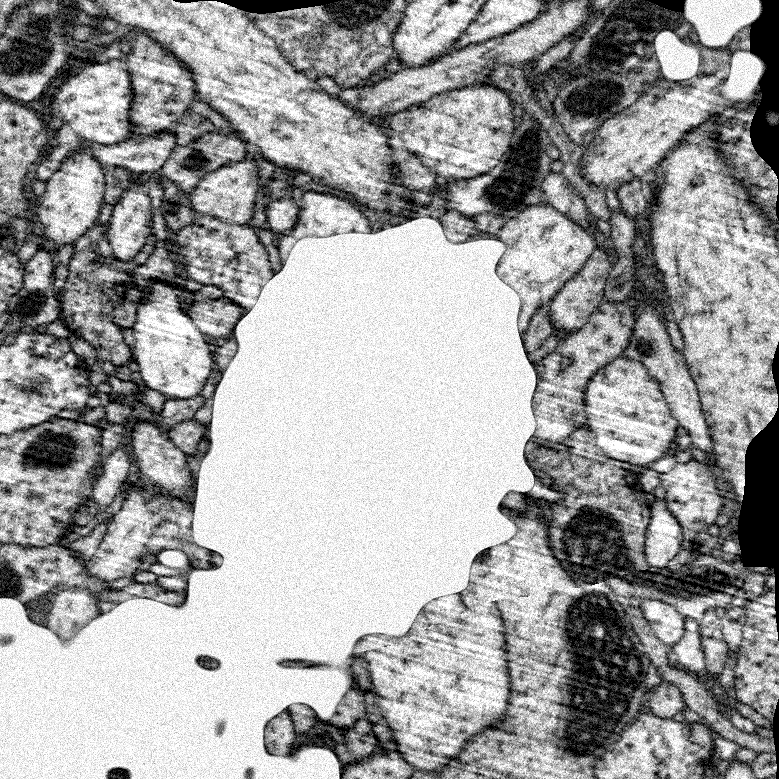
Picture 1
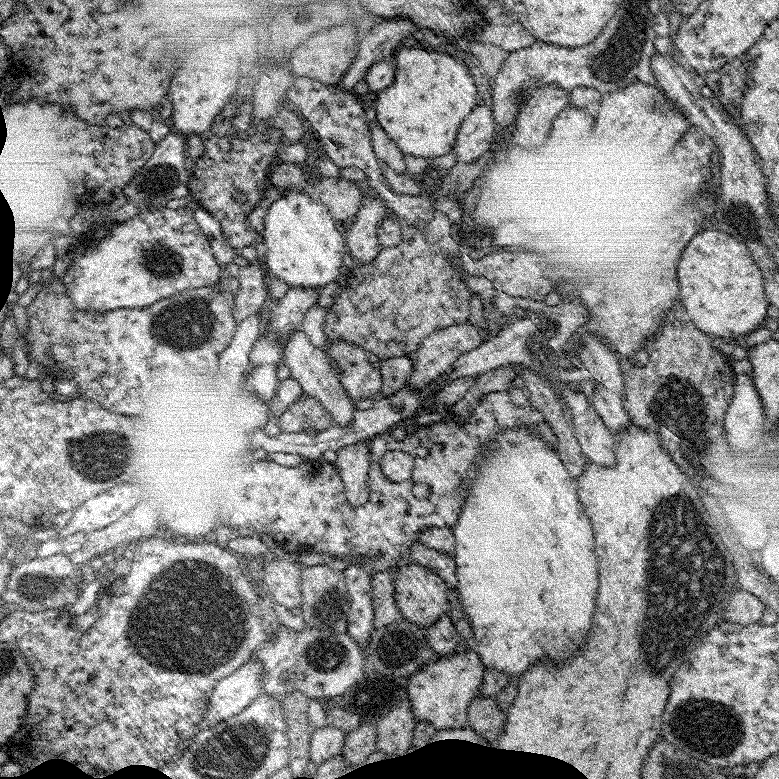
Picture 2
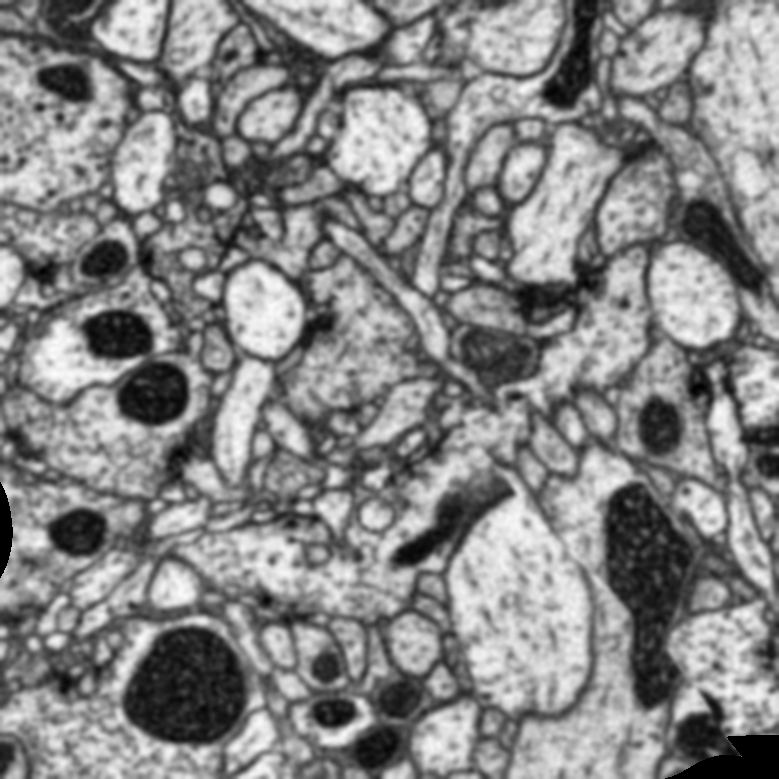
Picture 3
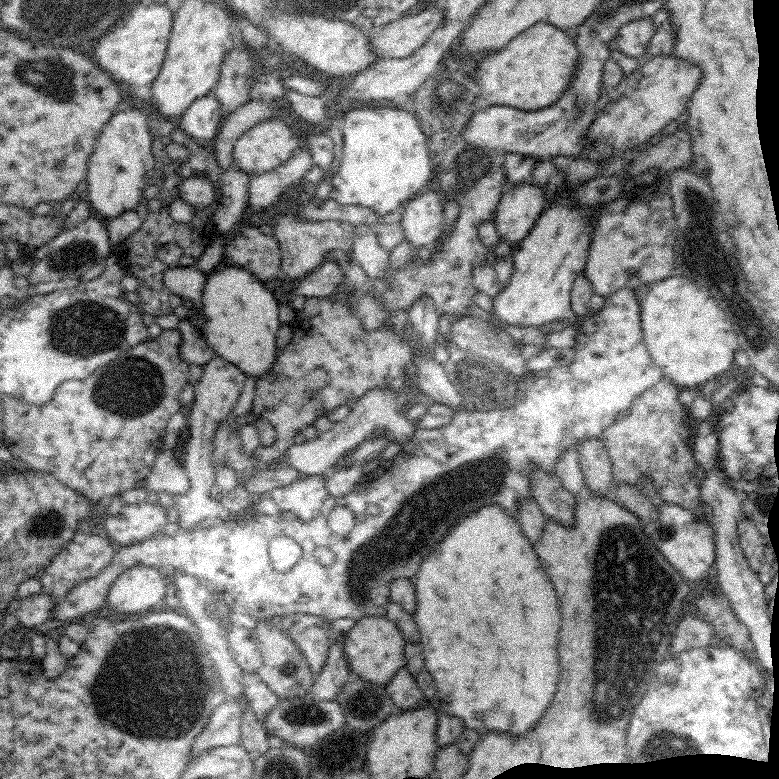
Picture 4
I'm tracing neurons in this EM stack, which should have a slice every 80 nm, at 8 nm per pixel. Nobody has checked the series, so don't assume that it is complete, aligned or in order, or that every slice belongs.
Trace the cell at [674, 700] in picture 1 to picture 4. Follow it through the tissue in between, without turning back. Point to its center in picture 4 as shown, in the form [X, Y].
[692, 633]

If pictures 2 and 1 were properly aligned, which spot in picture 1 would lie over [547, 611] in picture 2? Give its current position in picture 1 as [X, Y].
[464, 715]

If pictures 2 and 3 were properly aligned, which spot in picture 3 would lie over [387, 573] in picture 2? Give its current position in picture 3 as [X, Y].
[378, 620]

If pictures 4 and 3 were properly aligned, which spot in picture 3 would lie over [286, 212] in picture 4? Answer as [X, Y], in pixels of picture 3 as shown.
[287, 187]

